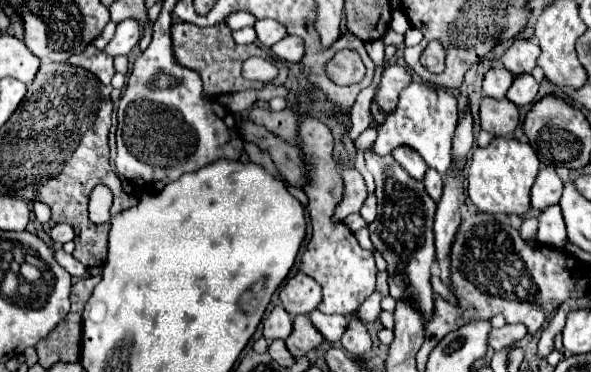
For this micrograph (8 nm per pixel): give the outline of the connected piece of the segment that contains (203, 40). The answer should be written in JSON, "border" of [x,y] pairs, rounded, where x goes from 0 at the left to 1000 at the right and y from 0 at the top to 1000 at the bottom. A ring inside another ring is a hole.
{"border":[[[298,59],[291,70],[291,118],[294,118],[294,156],[305,177],[315,177],[338,199],[345,220],[345,263],[365,263],[372,253],[406,247],[406,242],[440,242],[443,220],[423,220],[413,215],[406,199],[409,167],[423,151],[443,151],[450,161],[460,161],[460,145],[447,140],[440,124],[416,118],[403,124],[393,102],[393,81],[382,65],[369,65],[359,75],[335,75],[318,59]]]}

